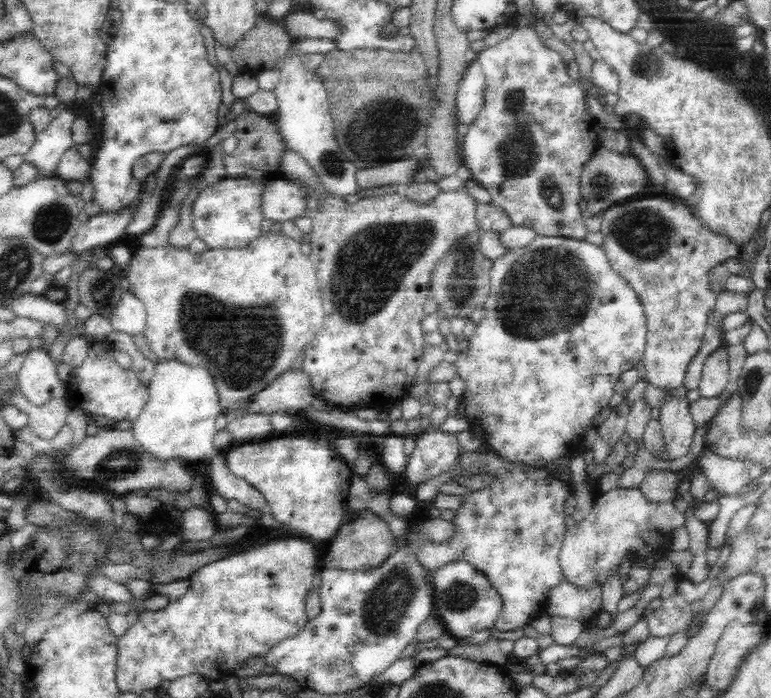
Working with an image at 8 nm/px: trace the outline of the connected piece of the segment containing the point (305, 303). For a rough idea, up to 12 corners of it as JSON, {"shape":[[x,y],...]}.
{"shape":[[300,242],[135,246],[159,359],[228,419],[324,324]]}

